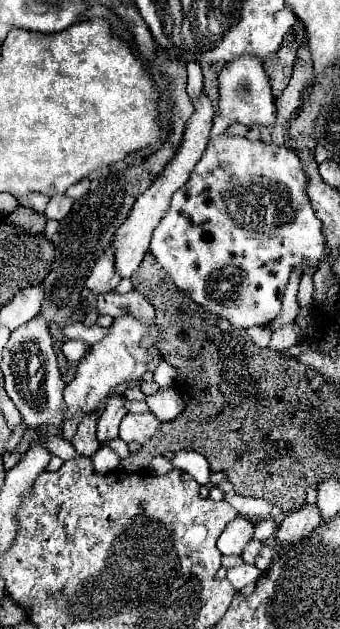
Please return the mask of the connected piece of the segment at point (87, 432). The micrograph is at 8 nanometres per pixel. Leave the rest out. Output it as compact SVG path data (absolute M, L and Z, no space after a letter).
M86 414L86 418L78 426L78 432L72 438L72 446L80 456L92 456L102 446L96 438L96 422L98 420L94 414Z

